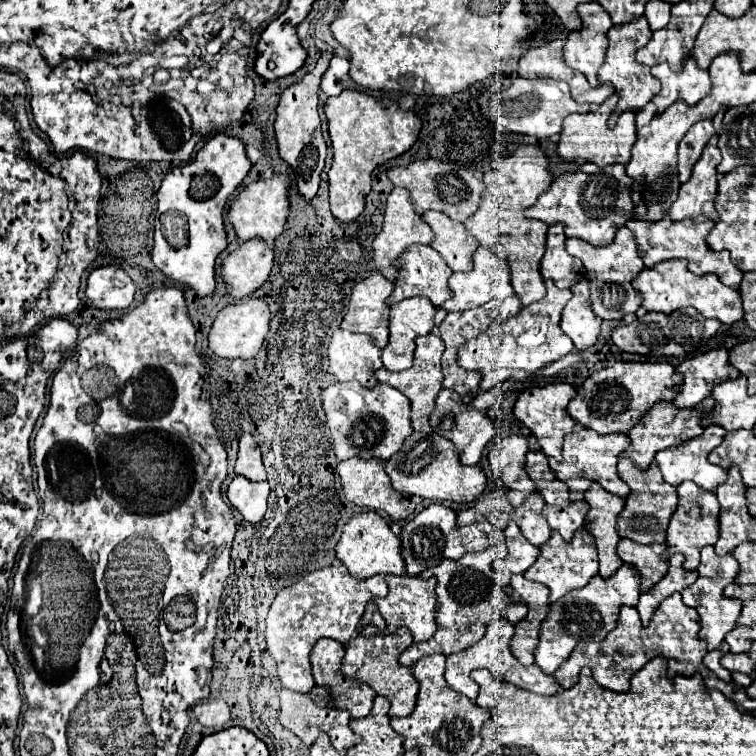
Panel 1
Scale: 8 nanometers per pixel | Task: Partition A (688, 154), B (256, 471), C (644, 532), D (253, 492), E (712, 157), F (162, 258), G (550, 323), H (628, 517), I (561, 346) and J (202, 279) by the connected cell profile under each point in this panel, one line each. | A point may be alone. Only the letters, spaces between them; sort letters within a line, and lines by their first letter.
A
B
C H
D
E
F J
G I

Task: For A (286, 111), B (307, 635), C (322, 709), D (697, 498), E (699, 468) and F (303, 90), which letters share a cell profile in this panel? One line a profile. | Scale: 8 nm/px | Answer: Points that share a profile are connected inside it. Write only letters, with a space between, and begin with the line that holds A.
A F
B
C
D
E

